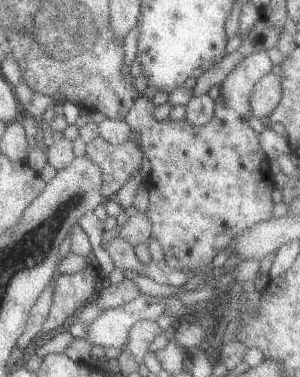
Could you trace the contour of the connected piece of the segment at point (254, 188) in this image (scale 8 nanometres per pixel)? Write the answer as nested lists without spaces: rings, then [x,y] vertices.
[[[266,51],[248,54],[240,60],[220,83],[210,121],[201,126],[191,126],[182,121],[170,121],[169,117],[155,121],[152,103],[143,96],[133,100],[122,120],[132,131],[138,132],[139,150],[148,159],[151,172],[146,177],[146,217],[151,227],[150,237],[162,249],[164,261],[177,270],[197,270],[211,263],[211,259],[240,234],[255,223],[273,217],[271,193],[274,189],[273,174],[268,159],[257,142],[257,133],[248,126],[250,116],[248,98],[252,86],[270,72],[272,63]]]

